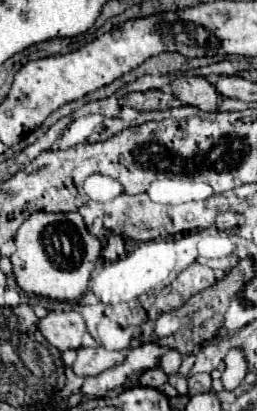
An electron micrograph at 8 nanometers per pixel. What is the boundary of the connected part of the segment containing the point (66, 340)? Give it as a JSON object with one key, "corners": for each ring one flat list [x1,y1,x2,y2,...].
{"corners":[[50,311,38,323,40,333,58,349,78,349,82,345,82,333,86,331,84,319,76,311]]}

